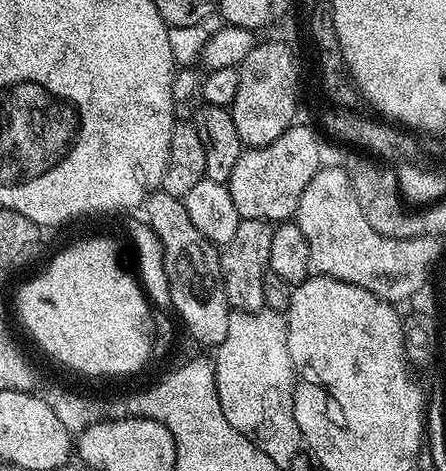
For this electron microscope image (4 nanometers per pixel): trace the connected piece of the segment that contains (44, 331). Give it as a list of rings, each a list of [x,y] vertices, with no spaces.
[[[80,239],[69,247],[64,247],[48,263],[45,271],[37,273],[33,279],[28,279],[16,291],[16,311],[24,322],[26,330],[32,334],[32,339],[52,359],[57,359],[64,367],[72,371],[81,371],[84,375],[132,375],[144,367],[144,362],[149,361],[152,354],[152,312],[149,300],[146,298],[144,288],[140,286],[135,274],[127,275],[120,264],[120,255],[116,252],[116,243],[112,239]]]

